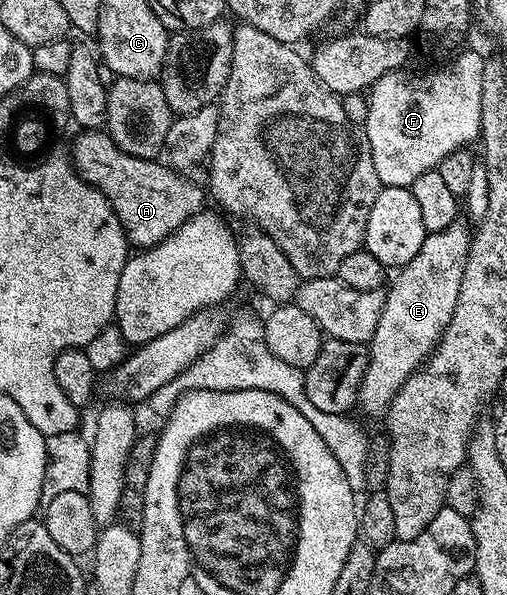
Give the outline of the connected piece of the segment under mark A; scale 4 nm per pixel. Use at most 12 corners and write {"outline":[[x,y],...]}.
{"outline":[[105,129],[74,143],[74,170],[108,197],[131,248],[154,247],[207,192]]}

